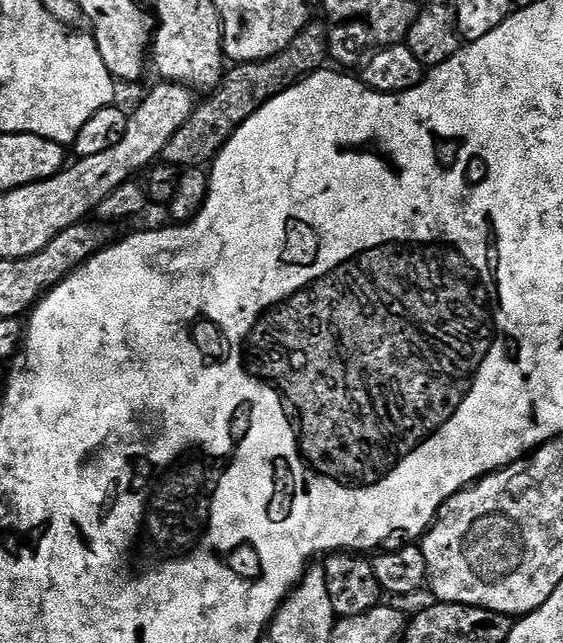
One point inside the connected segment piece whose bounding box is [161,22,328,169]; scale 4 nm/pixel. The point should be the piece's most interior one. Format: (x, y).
(243, 90)

